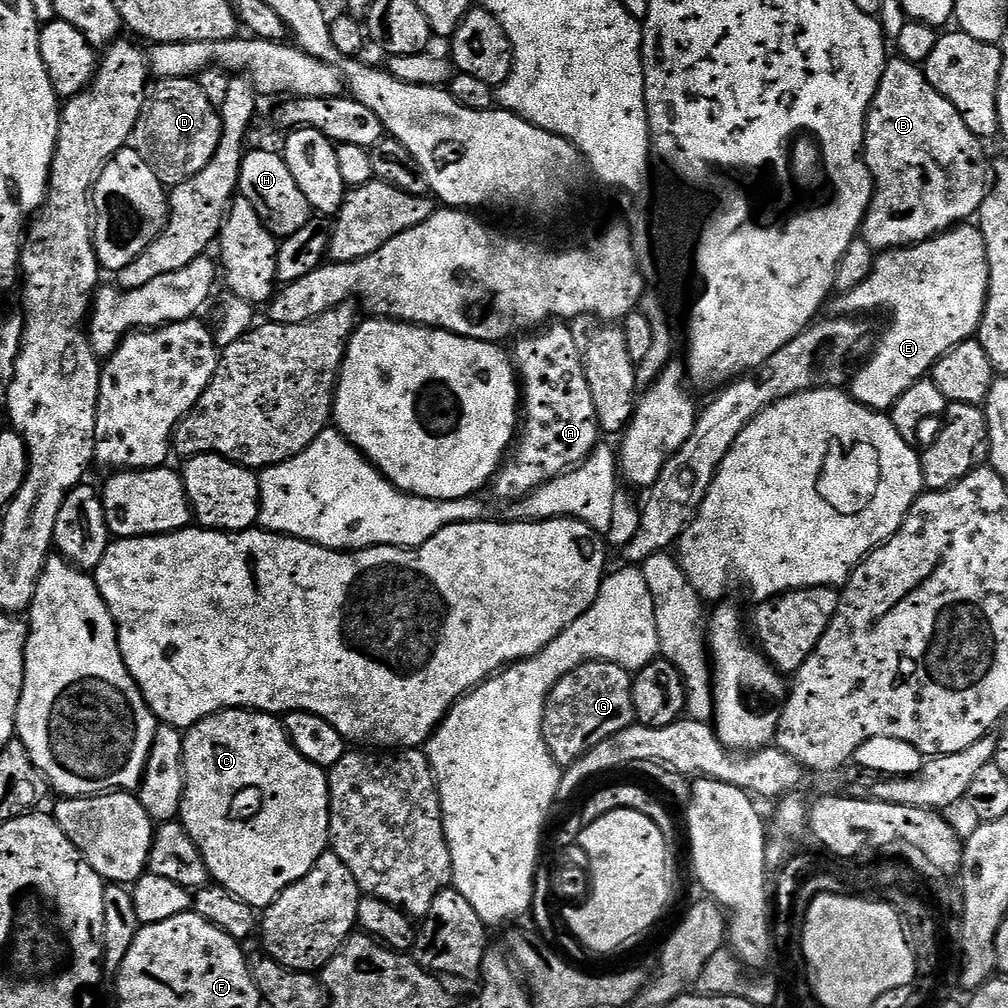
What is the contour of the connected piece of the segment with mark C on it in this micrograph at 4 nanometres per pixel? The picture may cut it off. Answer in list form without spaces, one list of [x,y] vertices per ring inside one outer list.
[[[226,708],[223,712],[215,712],[213,716],[207,716],[205,720],[200,720],[193,728],[184,732],[184,797],[178,820],[188,831],[190,838],[194,838],[208,867],[209,877],[226,890],[230,890],[230,894],[234,894],[242,902],[246,902],[257,910],[263,910],[276,901],[278,894],[282,894],[282,890],[286,890],[294,882],[298,882],[306,874],[310,874],[310,870],[316,865],[322,853],[329,851],[328,772],[314,762],[302,758],[302,754],[298,754],[283,723],[273,713],[253,712],[247,708]]]

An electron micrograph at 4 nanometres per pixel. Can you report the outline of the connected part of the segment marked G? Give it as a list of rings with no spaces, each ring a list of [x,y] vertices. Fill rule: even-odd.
[[[585,660],[554,686],[544,707],[542,738],[557,764],[572,764],[598,746],[598,742],[606,742],[610,734],[618,734],[618,730],[626,730],[626,726],[634,723],[632,678],[633,673],[617,664]]]

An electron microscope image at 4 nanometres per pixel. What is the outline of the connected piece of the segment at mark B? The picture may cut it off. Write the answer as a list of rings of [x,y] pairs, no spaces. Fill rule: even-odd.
[[[903,58],[889,59],[864,123],[864,161],[874,187],[868,212],[860,221],[859,239],[881,253],[920,244],[971,221],[979,213],[990,187],[990,160],[988,164],[988,156],[980,144],[983,144],[981,137],[968,129],[966,122],[962,122],[962,114],[958,114],[956,107],[930,86],[917,65]]]

